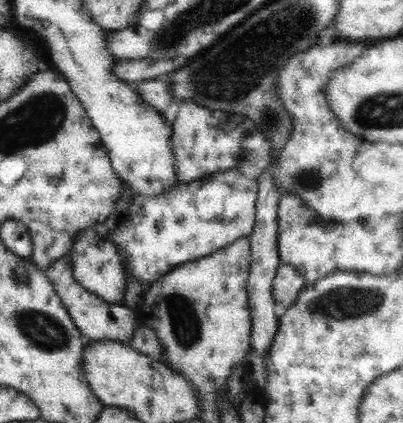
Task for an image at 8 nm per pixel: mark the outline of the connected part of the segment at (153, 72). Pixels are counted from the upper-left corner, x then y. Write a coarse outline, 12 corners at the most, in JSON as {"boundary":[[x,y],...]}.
{"boundary":[[172,59],[118,61],[117,75],[135,88],[147,80],[167,81]]}

